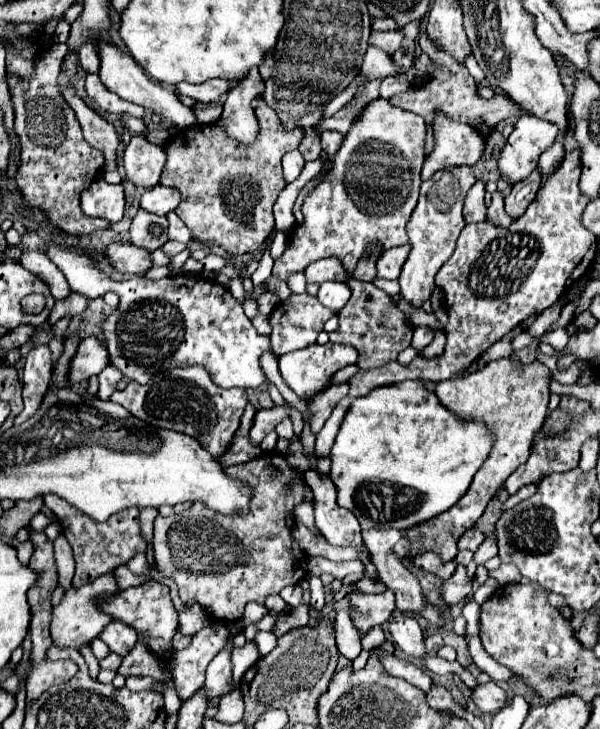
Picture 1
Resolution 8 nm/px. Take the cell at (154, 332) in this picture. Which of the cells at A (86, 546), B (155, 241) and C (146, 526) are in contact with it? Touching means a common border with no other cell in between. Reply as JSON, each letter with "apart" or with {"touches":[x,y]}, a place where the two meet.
{"A":"apart","B":"apart","C":"apart"}

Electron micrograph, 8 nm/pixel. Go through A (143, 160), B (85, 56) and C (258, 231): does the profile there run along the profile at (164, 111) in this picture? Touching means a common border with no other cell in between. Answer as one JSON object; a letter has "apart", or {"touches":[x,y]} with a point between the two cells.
{"A":"apart","B":{"touches":[98,56]},"C":{"touches":[186,126]}}

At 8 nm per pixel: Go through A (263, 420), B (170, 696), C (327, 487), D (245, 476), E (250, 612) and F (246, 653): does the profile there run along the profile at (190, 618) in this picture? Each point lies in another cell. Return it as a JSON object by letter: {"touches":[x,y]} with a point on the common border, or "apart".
{"A":"apart","B":"apart","C":"apart","D":{"touches":[199,606]},"E":"apart","F":"apart"}

